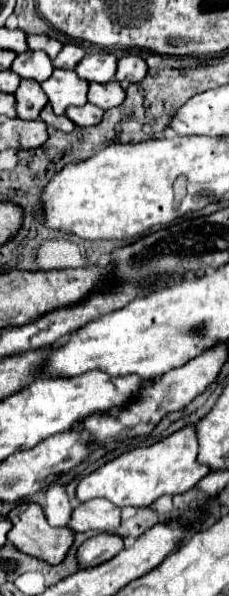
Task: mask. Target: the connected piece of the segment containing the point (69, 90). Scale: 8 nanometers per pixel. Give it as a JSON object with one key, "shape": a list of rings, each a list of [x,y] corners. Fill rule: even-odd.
{"shape":[[[54,69],[52,77],[42,83],[44,93],[50,99],[50,105],[56,115],[62,115],[70,105],[86,105],[88,99],[88,81],[78,77],[70,69]]]}

